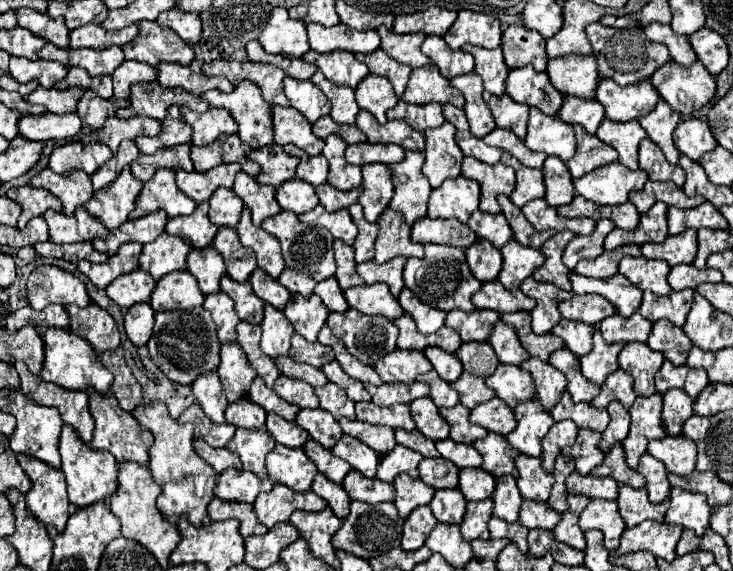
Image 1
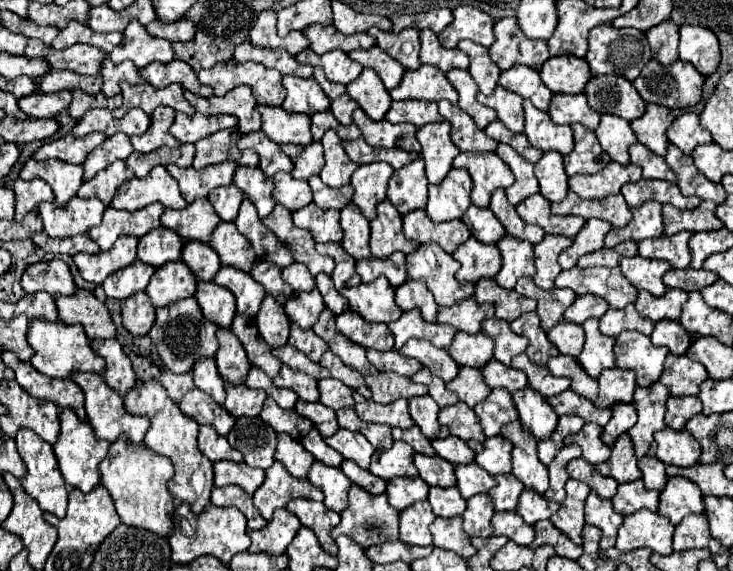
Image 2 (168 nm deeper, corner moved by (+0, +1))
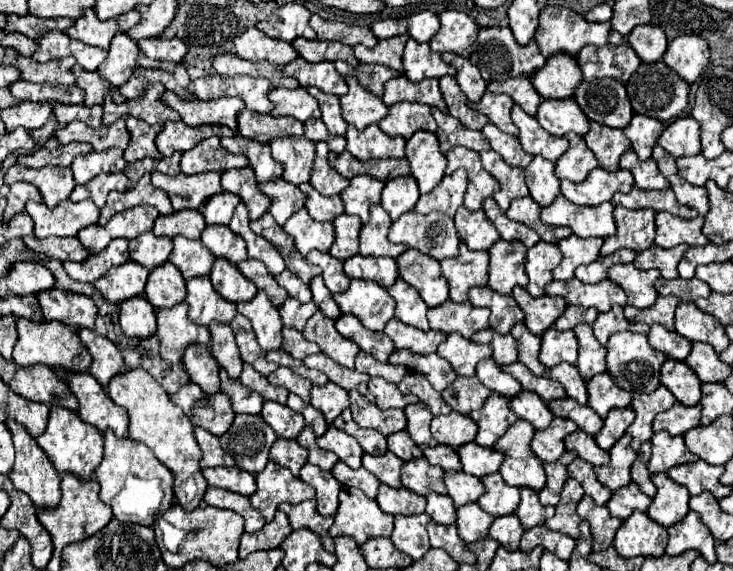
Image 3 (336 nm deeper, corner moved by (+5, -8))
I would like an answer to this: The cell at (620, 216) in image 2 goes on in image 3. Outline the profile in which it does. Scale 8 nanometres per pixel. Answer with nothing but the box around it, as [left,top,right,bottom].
[541,196,615,238]

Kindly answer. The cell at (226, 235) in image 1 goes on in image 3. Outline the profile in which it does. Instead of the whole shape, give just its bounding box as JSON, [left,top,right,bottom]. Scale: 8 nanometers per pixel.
[201,226,249,264]

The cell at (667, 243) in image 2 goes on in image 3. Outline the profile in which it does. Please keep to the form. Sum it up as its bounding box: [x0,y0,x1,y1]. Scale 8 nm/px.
[633,244,689,278]

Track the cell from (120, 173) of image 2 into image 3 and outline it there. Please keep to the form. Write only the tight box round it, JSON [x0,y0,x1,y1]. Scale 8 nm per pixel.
[69,174,127,208]

